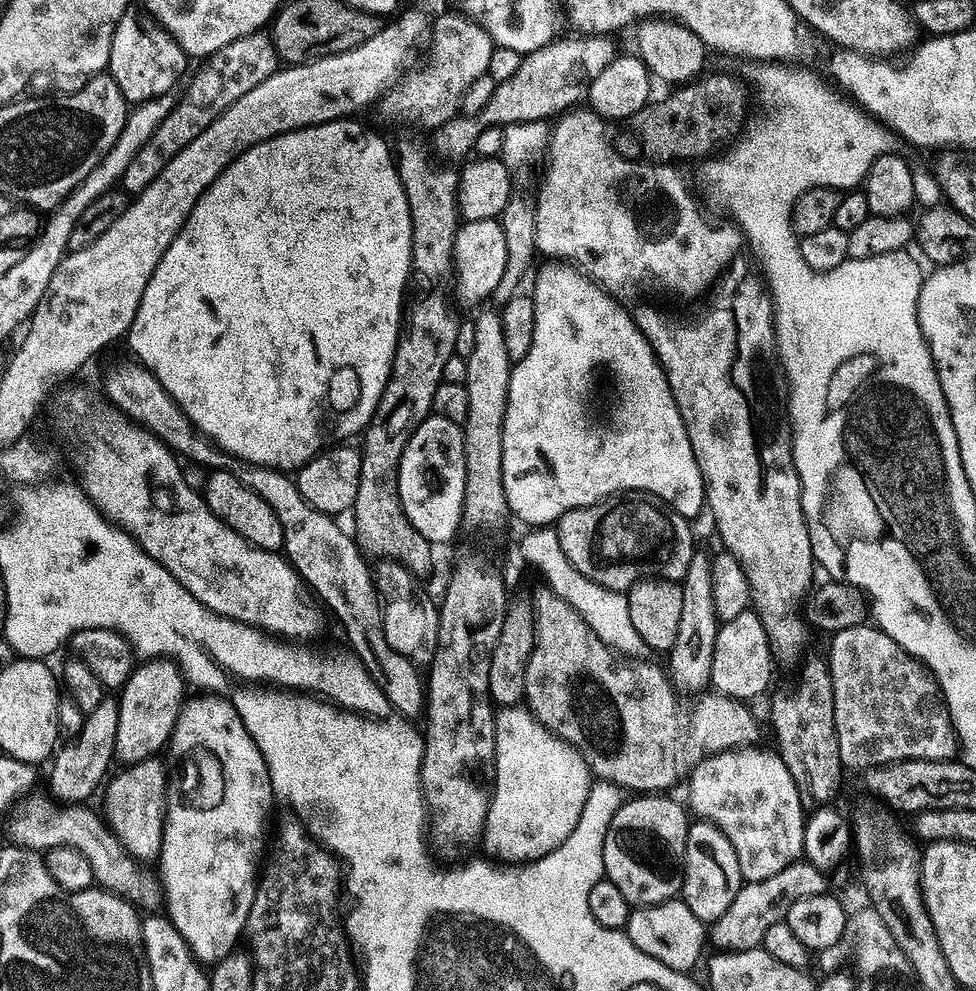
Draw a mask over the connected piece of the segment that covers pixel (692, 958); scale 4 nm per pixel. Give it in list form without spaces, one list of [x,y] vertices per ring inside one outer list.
[[[683,899],[640,910],[629,919],[626,934],[632,945],[654,958],[673,973],[688,974],[704,952],[705,924],[690,910]]]

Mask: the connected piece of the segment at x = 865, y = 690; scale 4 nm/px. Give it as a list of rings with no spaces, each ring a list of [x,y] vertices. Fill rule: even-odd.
[[[863,623],[838,629],[831,637],[827,671],[832,677],[834,722],[845,769],[879,770],[901,762],[948,762],[958,752],[956,727],[936,677],[881,628]]]

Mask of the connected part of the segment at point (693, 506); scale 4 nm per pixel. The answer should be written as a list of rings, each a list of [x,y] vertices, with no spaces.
[[[548,262],[548,265],[537,274],[536,285],[530,289],[530,295],[534,302],[534,342],[526,359],[517,361],[512,369],[502,430],[502,482],[508,499],[509,513],[513,517],[516,515],[522,523],[528,524],[524,526],[552,526],[570,510],[599,505],[599,500],[604,500],[615,492],[647,494],[685,518],[693,518],[692,516],[698,515],[700,511],[703,513],[706,508],[704,479],[698,470],[698,462],[694,458],[694,450],[690,446],[686,426],[674,402],[668,374],[664,371],[663,363],[656,359],[656,353],[648,344],[648,339],[640,333],[640,329],[632,321],[629,309],[625,308],[619,300],[613,300],[579,267],[568,262]]]

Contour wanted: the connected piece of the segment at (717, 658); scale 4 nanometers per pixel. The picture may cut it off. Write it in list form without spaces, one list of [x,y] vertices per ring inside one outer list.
[[[749,610],[741,614],[737,620],[731,621],[732,628],[720,626],[716,630],[714,646],[714,662],[712,663],[712,684],[721,696],[727,696],[741,702],[752,702],[768,688],[772,680],[774,657],[762,622],[756,617],[755,611]]]

